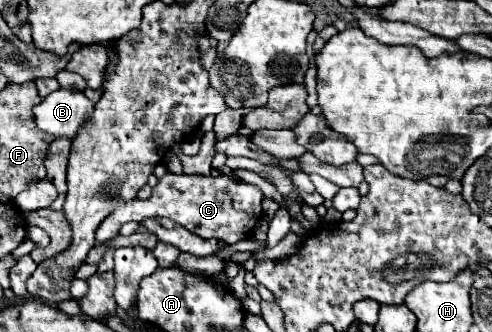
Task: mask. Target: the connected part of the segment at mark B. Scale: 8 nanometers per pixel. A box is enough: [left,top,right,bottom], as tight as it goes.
[34,88,94,138]

